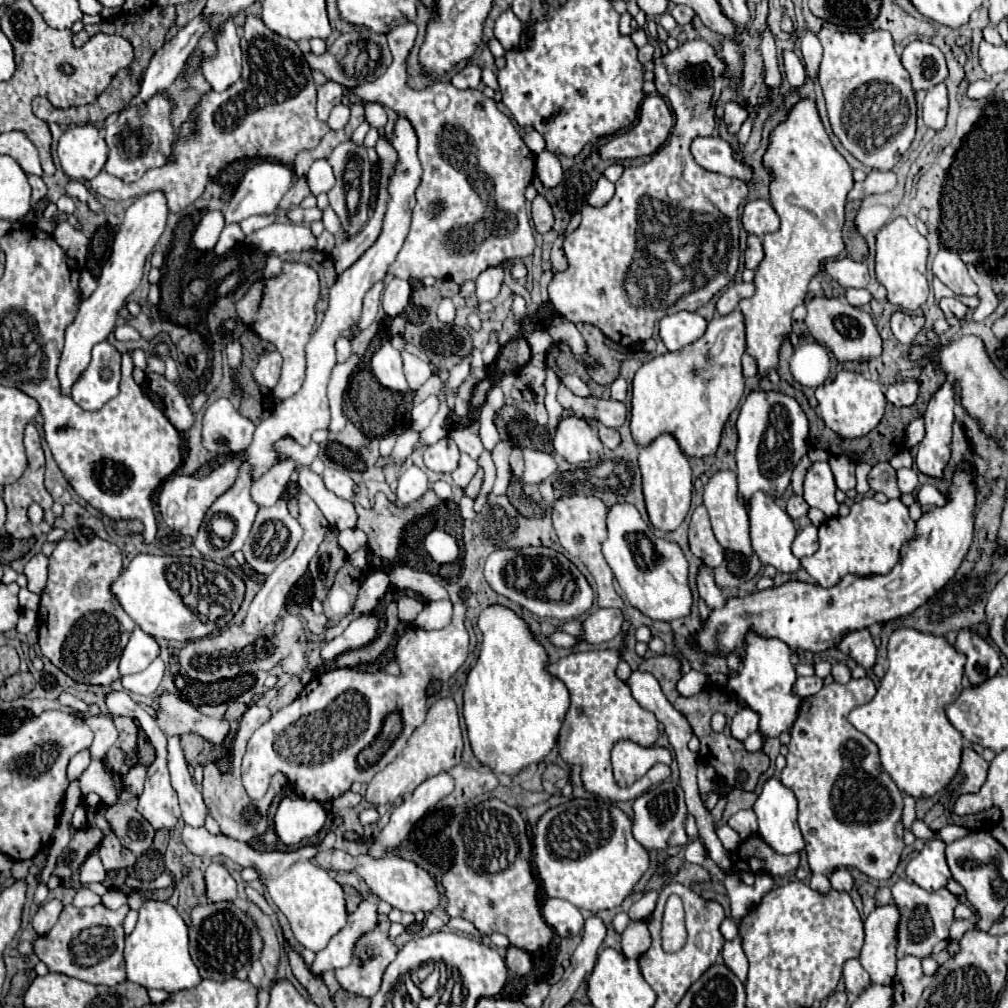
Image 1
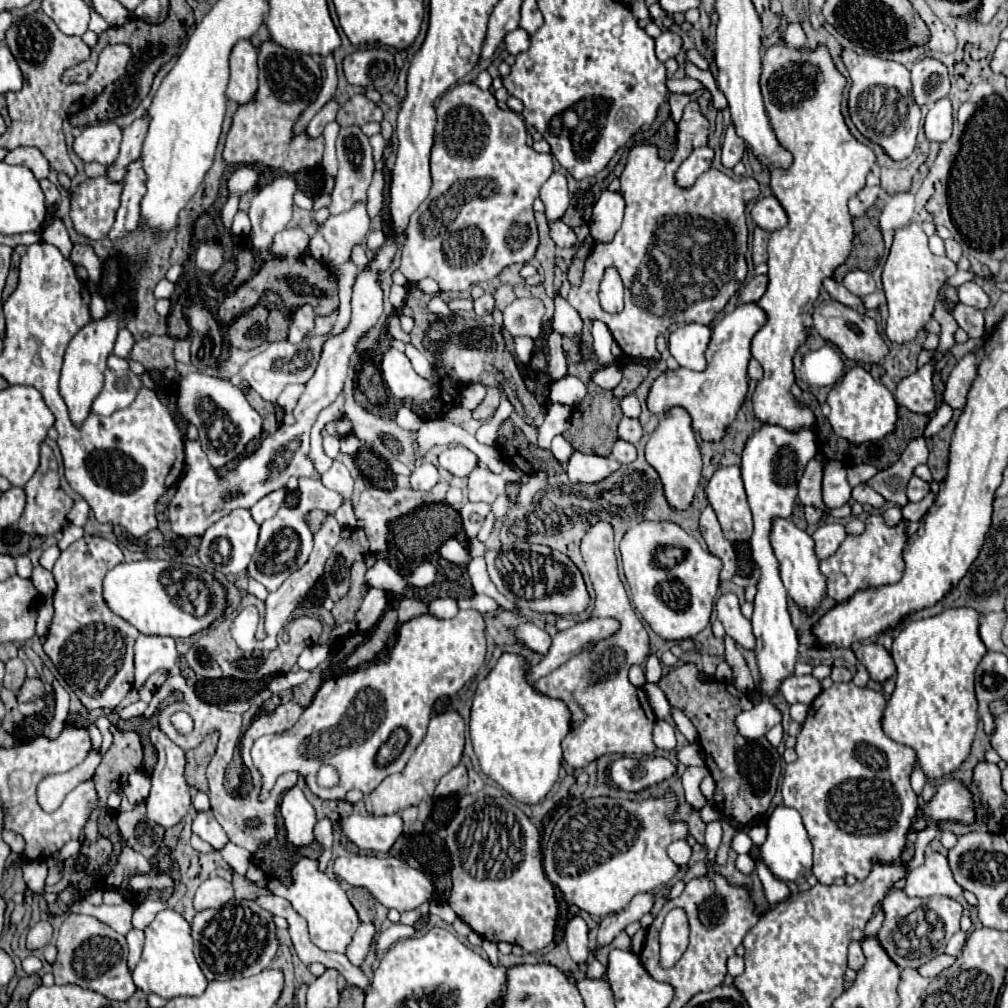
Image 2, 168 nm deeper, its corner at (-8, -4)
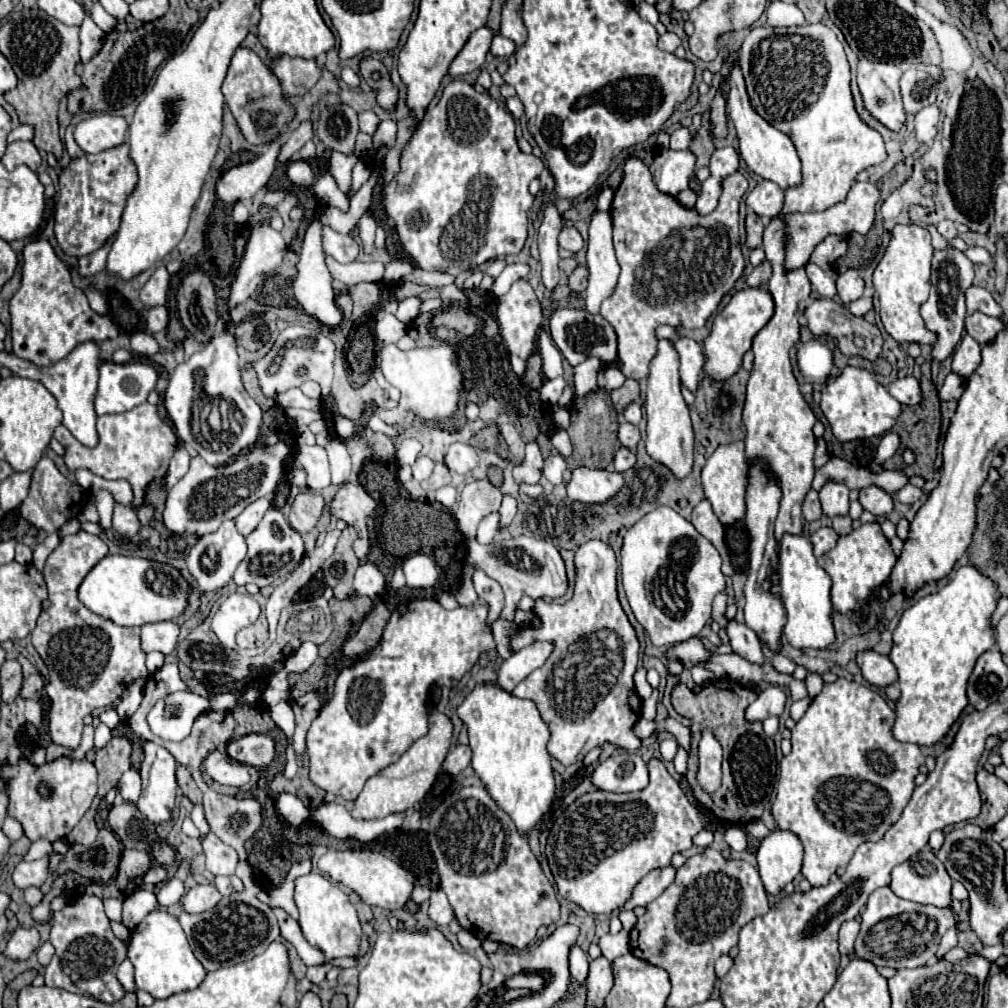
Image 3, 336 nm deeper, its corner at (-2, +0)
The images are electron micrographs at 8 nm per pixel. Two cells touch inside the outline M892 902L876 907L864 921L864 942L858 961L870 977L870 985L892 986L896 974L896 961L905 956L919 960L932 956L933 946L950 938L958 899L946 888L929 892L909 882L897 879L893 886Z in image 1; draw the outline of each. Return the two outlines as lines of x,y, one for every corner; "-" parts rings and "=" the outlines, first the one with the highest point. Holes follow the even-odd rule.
906,878
897,879
890,888
892,902
897,906
900,914
900,921
897,924
896,959
913,956
923,960
925,957
932,956
933,946
950,938
950,926
954,920
954,910
958,899
946,888
929,892
=
893,902
876,907
864,921
864,942
858,961
870,977
870,985
892,986
899,921
899,910

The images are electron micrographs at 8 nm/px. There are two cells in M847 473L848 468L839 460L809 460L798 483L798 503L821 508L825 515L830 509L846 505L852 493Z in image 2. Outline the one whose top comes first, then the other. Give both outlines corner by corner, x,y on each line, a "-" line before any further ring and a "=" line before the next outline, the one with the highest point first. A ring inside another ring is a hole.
813,458
807,463
803,477
798,483
798,503
803,506
821,508
827,515
828,507
822,500
822,477
824,473
825,462
818,458
=
827,460
822,477
822,500
828,510
842,507
850,500
852,488
848,483
848,468
839,460

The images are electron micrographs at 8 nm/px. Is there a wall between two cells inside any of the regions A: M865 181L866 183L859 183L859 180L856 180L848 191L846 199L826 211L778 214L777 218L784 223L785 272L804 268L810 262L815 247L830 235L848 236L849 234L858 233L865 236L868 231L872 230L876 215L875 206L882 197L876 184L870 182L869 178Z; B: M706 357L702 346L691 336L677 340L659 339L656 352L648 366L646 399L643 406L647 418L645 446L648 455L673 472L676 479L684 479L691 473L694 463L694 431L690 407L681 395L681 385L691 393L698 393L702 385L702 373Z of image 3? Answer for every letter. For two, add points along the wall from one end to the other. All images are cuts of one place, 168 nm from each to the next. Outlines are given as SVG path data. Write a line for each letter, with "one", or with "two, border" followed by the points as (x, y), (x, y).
A: one
B: two, border (674, 341), (674, 349), (679, 360), (680, 385)

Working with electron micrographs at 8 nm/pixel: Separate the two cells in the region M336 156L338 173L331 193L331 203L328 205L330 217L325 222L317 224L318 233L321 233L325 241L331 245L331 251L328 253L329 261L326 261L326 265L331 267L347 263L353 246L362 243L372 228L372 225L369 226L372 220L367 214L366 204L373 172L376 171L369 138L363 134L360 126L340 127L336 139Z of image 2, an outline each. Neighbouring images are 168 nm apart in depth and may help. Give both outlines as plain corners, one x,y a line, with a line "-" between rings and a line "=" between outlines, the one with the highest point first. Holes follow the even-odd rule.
360,126
340,127
336,139
336,156
338,173
335,177
335,187
331,193
331,203
328,205
330,216
347,212
358,204
366,205
368,189
371,186
373,172
376,171
376,162
369,138
363,134
=
358,204
347,212
330,216
325,222
317,224
317,231
331,245
329,261
326,265
337,267
349,261
355,244
360,244
370,232
372,220
367,214
366,205

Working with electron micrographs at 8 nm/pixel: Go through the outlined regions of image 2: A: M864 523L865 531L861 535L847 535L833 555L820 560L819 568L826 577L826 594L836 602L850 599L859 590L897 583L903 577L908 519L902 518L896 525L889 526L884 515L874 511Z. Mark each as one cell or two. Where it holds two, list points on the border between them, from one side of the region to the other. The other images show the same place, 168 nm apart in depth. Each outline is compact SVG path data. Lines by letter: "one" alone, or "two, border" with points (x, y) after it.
A: one

